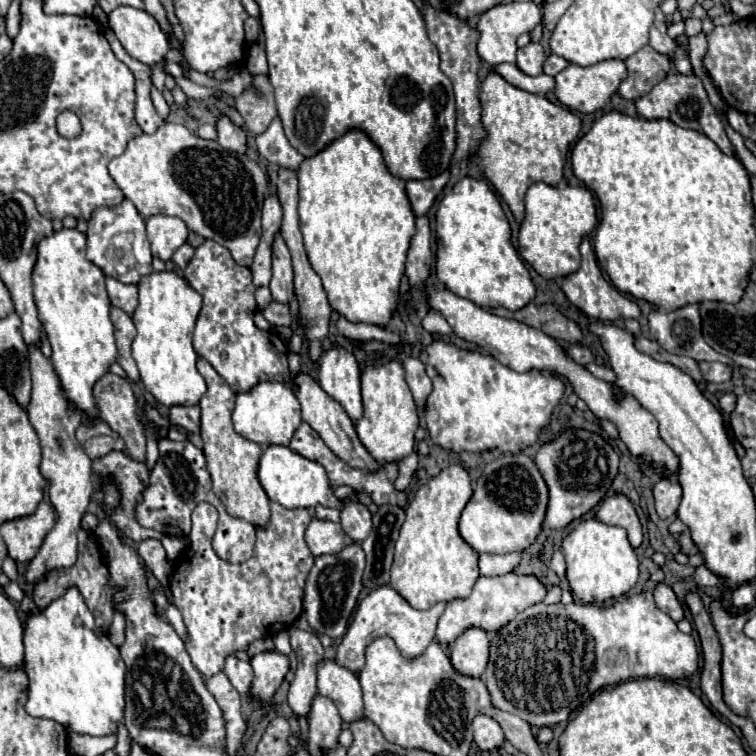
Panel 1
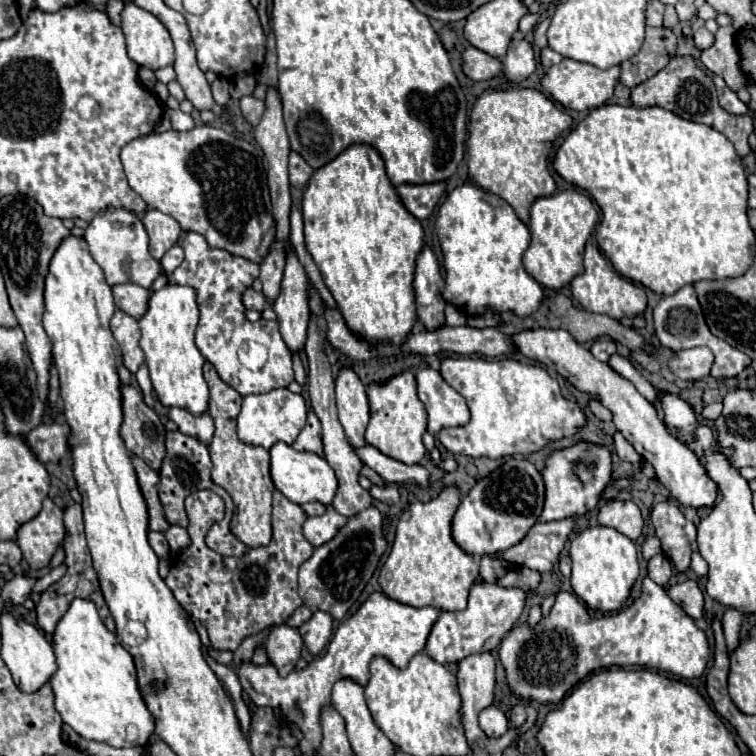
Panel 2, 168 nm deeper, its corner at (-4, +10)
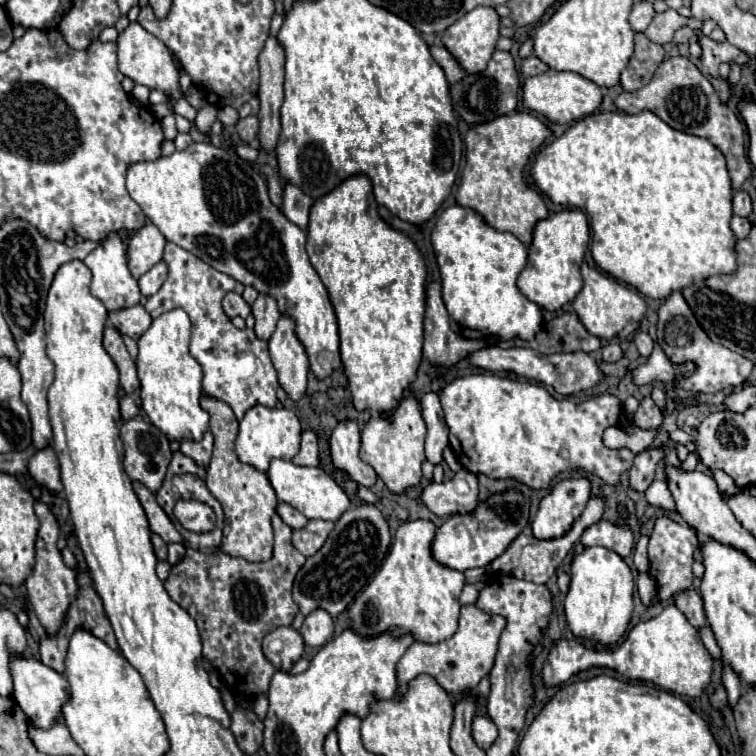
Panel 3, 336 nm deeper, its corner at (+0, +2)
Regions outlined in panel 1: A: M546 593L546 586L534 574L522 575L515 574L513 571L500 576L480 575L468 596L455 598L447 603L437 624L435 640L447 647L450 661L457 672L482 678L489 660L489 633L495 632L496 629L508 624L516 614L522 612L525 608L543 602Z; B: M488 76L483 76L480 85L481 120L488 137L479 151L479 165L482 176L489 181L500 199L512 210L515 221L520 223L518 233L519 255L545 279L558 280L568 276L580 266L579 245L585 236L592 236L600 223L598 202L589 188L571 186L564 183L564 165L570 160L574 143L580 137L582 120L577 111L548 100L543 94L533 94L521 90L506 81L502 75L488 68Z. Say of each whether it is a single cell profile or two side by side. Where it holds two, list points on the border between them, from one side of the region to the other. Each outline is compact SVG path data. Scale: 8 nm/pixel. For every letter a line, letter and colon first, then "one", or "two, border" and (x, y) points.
A: two, border (488, 633), (481, 627), (470, 625), (446, 646)
B: two, border (564, 183), (556, 185), (542, 180), (534, 183), (525, 192), (524, 215), (520, 223)

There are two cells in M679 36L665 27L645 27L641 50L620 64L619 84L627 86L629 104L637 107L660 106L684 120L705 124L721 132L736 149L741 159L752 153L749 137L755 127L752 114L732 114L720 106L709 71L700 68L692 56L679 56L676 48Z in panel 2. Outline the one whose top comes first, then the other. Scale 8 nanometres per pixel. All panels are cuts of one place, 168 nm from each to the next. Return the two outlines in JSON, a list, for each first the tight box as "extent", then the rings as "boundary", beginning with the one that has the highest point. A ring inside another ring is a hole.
[{"extent":[619,27,679,90],"boundary":[[[645,27],[641,50],[620,64],[619,84],[631,90],[668,65],[676,54],[679,36],[665,27]]]},{"extent":[628,55,755,159],"boundary":[[[675,55],[656,75],[631,88],[628,92],[630,94],[628,102],[637,107],[660,106],[684,120],[710,126],[732,142],[738,157],[742,159],[753,152],[749,145],[749,137],[755,129],[754,119],[750,113],[737,115],[724,110],[719,104],[714,82],[708,74],[709,71],[700,68],[692,56]]]}]

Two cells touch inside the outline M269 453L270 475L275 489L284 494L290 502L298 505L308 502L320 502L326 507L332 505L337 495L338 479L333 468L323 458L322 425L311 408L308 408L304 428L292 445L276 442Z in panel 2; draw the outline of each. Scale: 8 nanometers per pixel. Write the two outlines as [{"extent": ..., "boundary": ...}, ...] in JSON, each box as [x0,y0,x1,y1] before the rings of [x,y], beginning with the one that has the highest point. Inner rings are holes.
[{"extent":[291,408,324,457],"boundary":[[[308,408],[304,428],[302,428],[300,435],[296,437],[291,446],[294,450],[312,452],[312,454],[324,457],[322,425],[311,408]]]},{"extent":[270,442,338,506],"boundary":[[[276,442],[270,448],[270,475],[275,489],[279,490],[290,502],[303,505],[308,502],[320,502],[324,506],[332,505],[338,490],[338,479],[333,468],[322,456],[294,450],[285,442]]]}]

